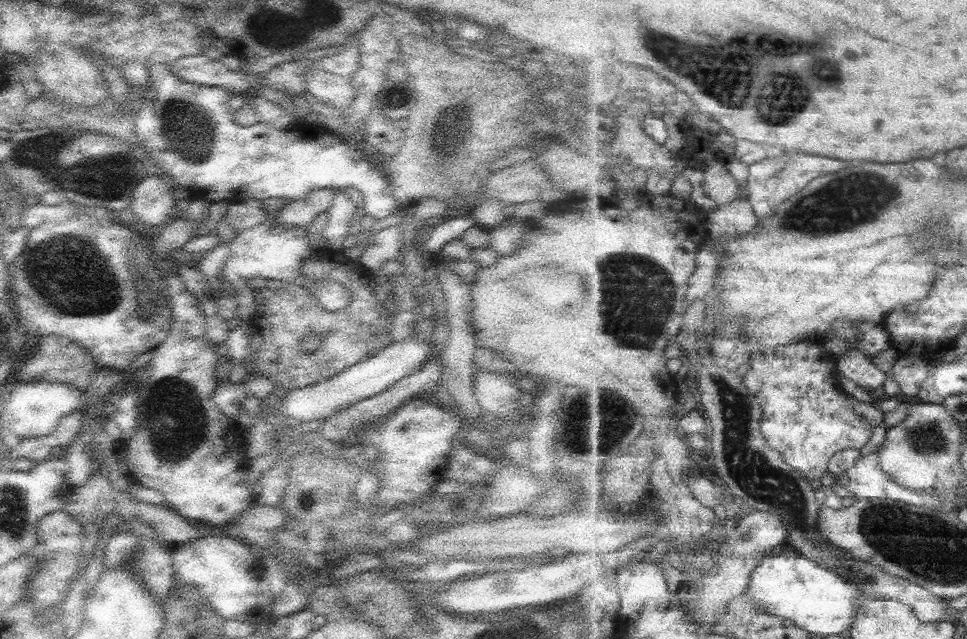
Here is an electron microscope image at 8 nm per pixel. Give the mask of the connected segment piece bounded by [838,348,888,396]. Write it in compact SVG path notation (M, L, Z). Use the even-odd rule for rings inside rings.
M850 348L848 353L840 358L838 364L839 372L864 387L866 391L874 396L882 394L888 375L884 370L880 370L874 359L867 354L861 350Z

